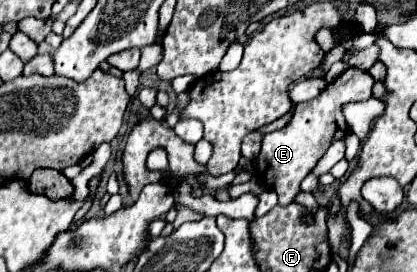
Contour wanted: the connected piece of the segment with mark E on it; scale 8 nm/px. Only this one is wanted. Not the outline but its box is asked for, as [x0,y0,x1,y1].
[256,67,374,205]

